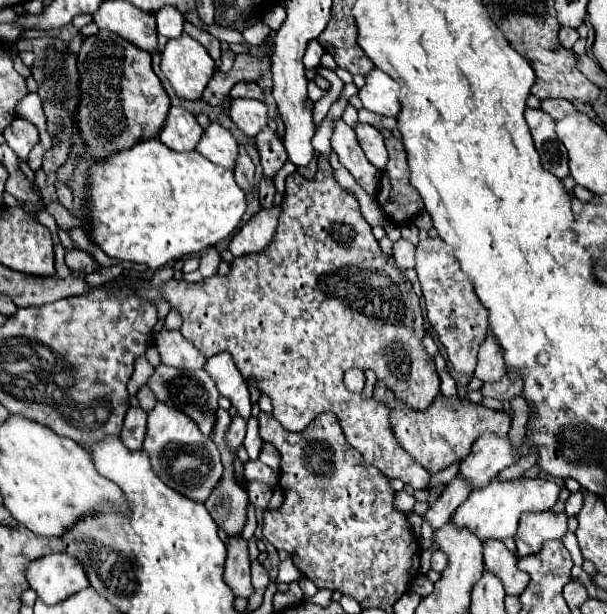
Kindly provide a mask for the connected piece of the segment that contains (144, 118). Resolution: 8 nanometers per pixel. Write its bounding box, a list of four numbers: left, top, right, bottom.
[70,30,170,218]

